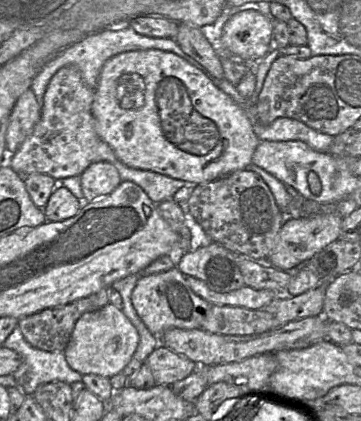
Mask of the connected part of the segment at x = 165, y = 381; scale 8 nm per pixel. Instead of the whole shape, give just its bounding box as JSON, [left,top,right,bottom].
[143,344,198,386]

